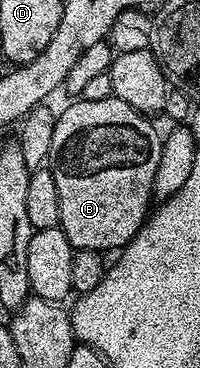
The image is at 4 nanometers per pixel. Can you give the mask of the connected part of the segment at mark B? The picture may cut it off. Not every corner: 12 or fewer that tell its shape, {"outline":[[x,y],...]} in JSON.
{"outline":[[116,96],[59,112],[47,167],[74,250],[129,244],[162,133]]}

